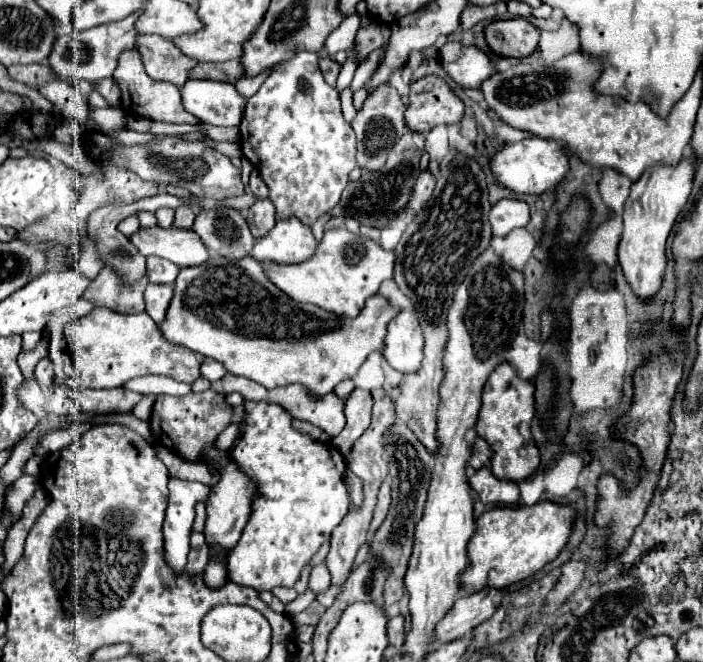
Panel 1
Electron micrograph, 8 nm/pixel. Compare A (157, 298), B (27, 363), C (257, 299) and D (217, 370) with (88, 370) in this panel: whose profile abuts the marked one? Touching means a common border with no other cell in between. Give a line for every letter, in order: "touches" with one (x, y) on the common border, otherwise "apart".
A: touches (151, 317)
B: apart
C: touches (179, 343)
D: touches (200, 367)

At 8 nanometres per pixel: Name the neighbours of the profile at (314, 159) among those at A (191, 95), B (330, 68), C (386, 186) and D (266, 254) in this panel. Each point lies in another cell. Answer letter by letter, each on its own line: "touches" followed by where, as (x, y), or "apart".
A: touches (243, 112)
B: touches (329, 83)
C: touches (341, 194)
D: touches (296, 217)

